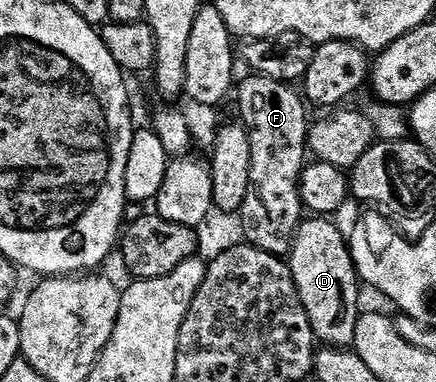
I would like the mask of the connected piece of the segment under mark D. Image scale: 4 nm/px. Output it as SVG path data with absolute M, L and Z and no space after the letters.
M306 218L290 242L288 263L300 302L314 331L315 341L328 348L349 349L356 338L360 276L347 237L330 218Z

